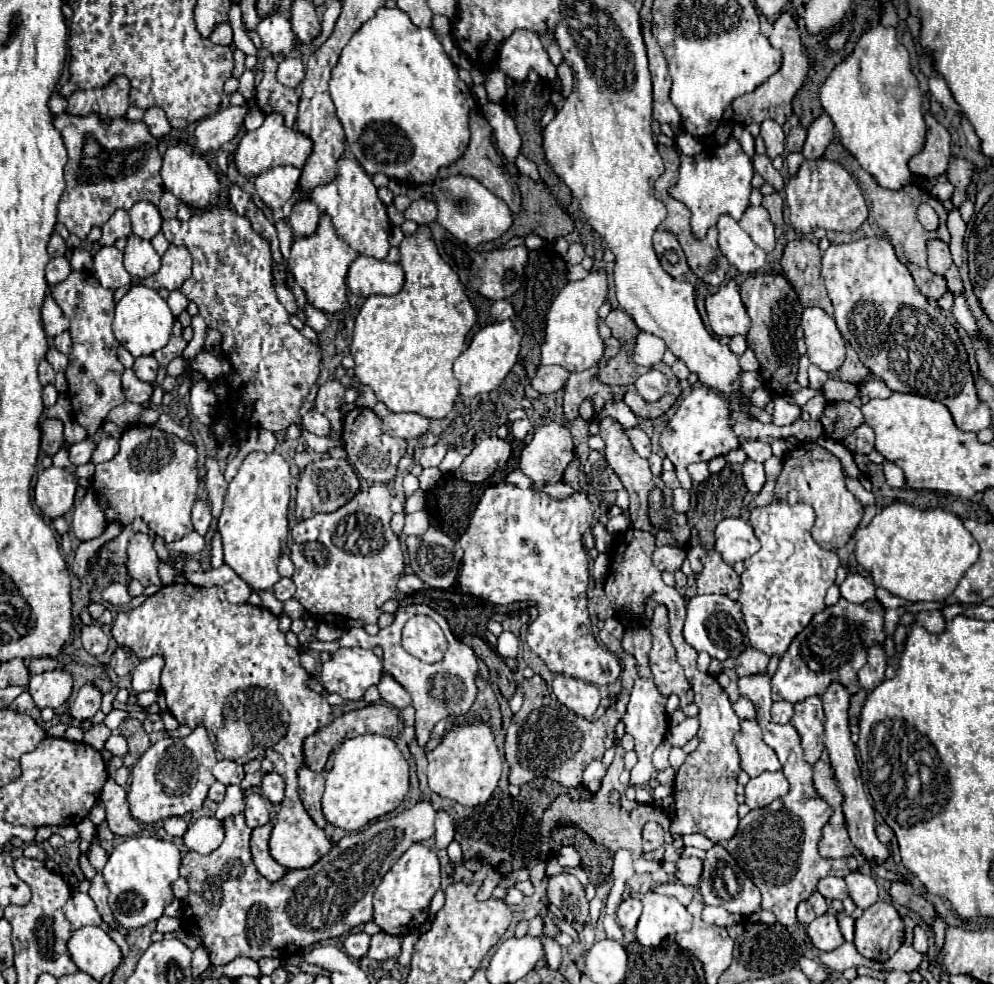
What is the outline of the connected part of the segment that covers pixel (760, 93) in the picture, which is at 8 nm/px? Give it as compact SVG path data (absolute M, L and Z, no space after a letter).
M790 12L780 14L780 18L774 22L774 30L770 34L770 44L774 48L780 48L782 66L776 74L772 74L766 82L762 82L754 92L744 94L744 96L740 96L732 102L732 120L736 124L742 124L742 126L752 124L752 122L760 124L766 118L772 118L778 124L784 124L792 116L792 98L800 90L800 86L804 84L804 78L806 78L806 72L808 72L808 58L802 52L800 32L798 32L798 26L796 26Z

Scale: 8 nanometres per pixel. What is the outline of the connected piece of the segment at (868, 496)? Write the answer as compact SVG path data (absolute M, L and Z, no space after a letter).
M846 478L846 486L848 486L848 490L858 498L858 502L860 502L862 506L870 506L870 504L874 504L874 494L868 492L858 480Z

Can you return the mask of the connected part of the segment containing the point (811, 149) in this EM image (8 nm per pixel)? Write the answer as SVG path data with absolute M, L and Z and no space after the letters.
M824 112L820 114L808 128L808 136L806 136L806 142L804 142L804 158L806 160L816 160L824 154L826 146L832 142L834 138L834 122L832 118Z

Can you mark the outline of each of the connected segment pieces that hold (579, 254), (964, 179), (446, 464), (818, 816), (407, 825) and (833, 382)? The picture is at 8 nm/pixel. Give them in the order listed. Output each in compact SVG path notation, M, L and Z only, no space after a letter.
M576 242L576 244L570 244L570 250L568 250L568 254L564 256L564 260L566 260L568 266L574 266L574 264L580 264L584 256L586 256L586 254L584 254L584 246L582 246L580 242Z
M952 158L948 170L946 170L946 178L954 184L954 194L952 194L952 202L954 206L962 206L962 202L966 200L966 188L972 182L972 174L974 174L976 166L970 160L964 158Z
M448 450L448 454L444 456L444 460L442 460L442 464L440 464L438 468L446 474L446 472L454 472L454 470L458 470L460 464L462 464L462 456L460 456L458 452L454 452L454 450Z
M752 674L738 680L740 694L750 698L756 706L756 720L764 732L764 742L774 748L782 772L790 782L786 796L776 798L764 808L750 810L738 824L738 832L728 840L726 850L734 856L738 866L750 876L750 880L762 892L762 908L772 910L780 924L796 924L796 906L806 900L820 878L826 876L846 876L850 870L846 858L822 858L818 854L818 842L822 838L822 828L832 816L830 804L816 792L812 782L812 764L804 760L800 736L790 724L776 724L770 718L770 676Z
M418 802L414 808L404 810L404 812L398 814L396 818L378 818L378 820L370 822L364 830L346 834L338 844L334 844L334 848L332 848L324 858L320 858L320 860L318 860L314 866L310 866L308 870L306 870L306 868L304 868L304 870L288 870L288 872L284 874L282 880L278 880L278 882L268 882L268 880L256 870L256 866L254 866L254 862L252 862L252 854L250 854L250 846L248 846L248 842L250 842L250 832L252 832L252 830L246 826L244 814L230 816L230 818L224 820L226 838L224 838L224 842L222 842L214 852L210 852L210 854L198 854L198 852L190 850L190 852L186 852L186 856L184 856L182 862L180 862L180 876L186 878L186 880L188 880L188 886L190 886L188 900L184 900L184 926L182 926L182 928L184 928L186 932L192 932L192 934L202 936L204 946L210 950L210 962L216 964L216 966L224 966L224 964L232 962L232 960L238 958L238 956L248 956L248 958L254 958L254 960L260 960L260 958L264 958L264 956L270 956L270 958L278 958L278 956L280 956L280 958L288 958L288 956L296 954L298 950L304 950L304 948L308 948L308 946L312 946L312 944L316 944L316 942L342 936L342 934L346 934L348 930L352 930L354 926L366 924L366 922L372 920L372 894L374 894L376 886L380 884L382 876L384 876L384 874L392 868L392 864L410 848L410 844L416 844L416 842L422 842L422 840L428 840L430 836L434 836L434 820L436 820L436 810L432 808L432 804L430 804L430 802Z
M830 378L824 388L822 394L828 402L836 402L836 400L852 400L854 396L858 396L860 386L858 384L848 384L848 382L840 382L836 378Z

